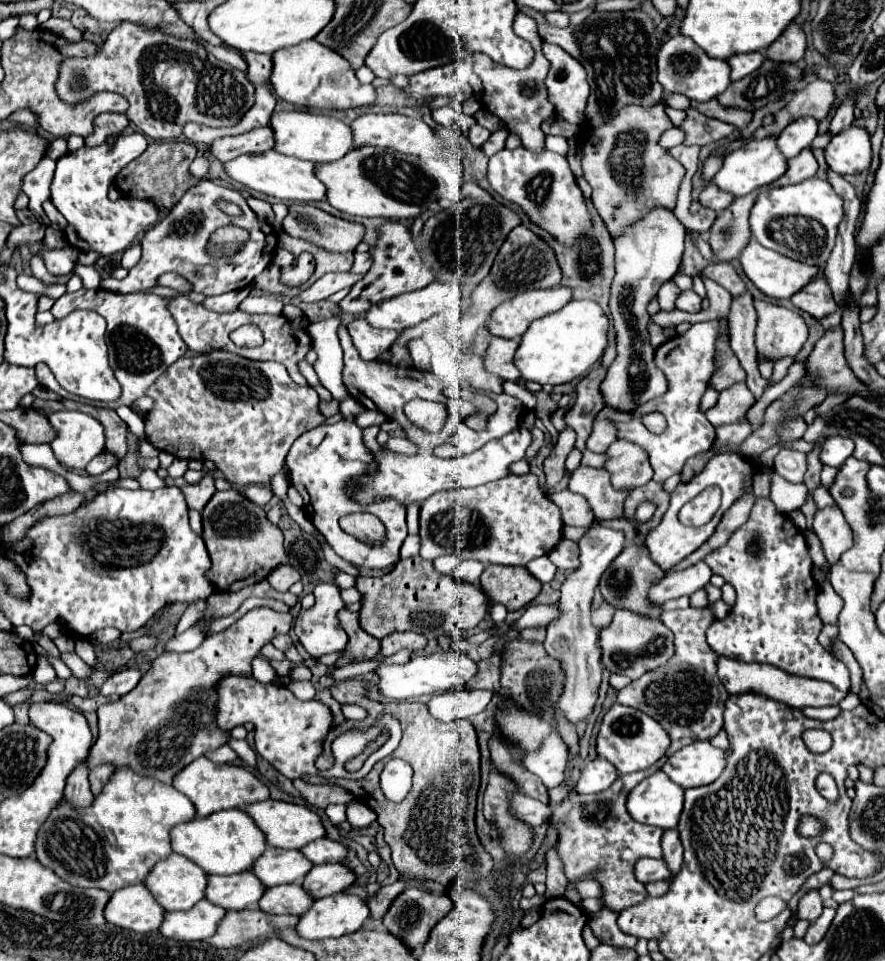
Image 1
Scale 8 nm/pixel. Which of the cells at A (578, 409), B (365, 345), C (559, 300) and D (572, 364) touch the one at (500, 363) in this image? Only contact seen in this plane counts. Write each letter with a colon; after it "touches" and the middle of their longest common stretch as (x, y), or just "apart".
A: apart
B: apart
C: touches (504, 337)
D: touches (514, 361)

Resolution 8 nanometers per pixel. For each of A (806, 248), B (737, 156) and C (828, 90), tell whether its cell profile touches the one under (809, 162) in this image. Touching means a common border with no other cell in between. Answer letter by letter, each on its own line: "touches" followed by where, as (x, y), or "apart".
A: touches (793, 184)
B: touches (783, 174)
C: apart

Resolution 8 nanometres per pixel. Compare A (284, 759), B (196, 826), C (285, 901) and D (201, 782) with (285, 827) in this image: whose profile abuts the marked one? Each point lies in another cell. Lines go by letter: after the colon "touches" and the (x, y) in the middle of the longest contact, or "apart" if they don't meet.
A: apart
B: touches (256, 825)
C: apart
D: touches (256, 802)

